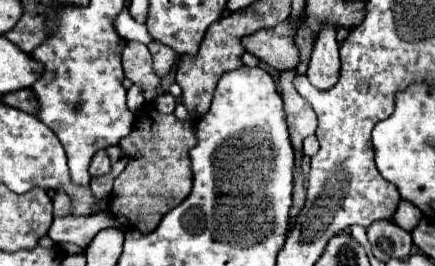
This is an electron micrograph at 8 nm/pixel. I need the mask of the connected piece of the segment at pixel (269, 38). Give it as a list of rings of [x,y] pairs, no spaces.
[[[288,21],[276,25],[274,29],[264,29],[244,37],[242,47],[278,71],[294,69],[300,61],[298,49],[294,45],[292,25],[288,25]]]

